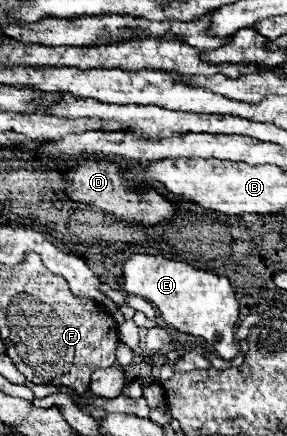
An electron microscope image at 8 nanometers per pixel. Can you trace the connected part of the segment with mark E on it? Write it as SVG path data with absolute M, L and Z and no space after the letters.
M133 255L123 267L123 277L125 291L153 303L159 309L159 317L167 323L169 329L205 339L207 345L227 361L231 361L239 353L235 339L239 301L227 277L195 269L189 263L165 259L159 255Z

